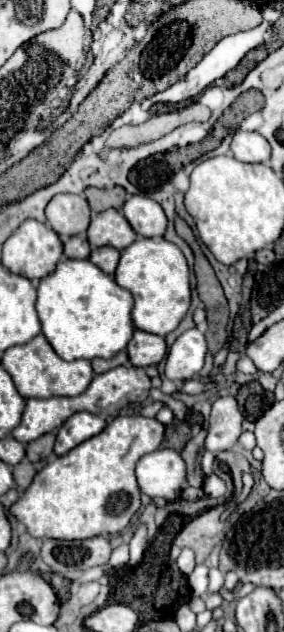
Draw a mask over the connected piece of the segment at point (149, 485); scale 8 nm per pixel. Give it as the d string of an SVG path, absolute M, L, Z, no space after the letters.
M160 448L154 450L146 456L142 456L136 464L136 482L140 488L140 494L146 494L150 498L166 498L166 500L176 500L176 492L186 486L186 466L180 454L172 448Z

